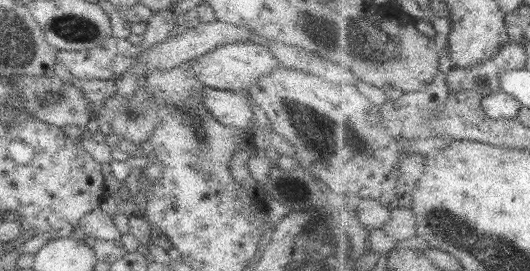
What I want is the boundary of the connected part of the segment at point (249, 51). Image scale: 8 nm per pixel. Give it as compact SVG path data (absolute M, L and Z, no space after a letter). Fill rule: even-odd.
M251 42L226 43L206 51L190 63L192 75L198 79L204 87L227 91L239 91L249 87L249 83L257 77L269 73L280 64L271 56L271 52L263 43L253 44Z

